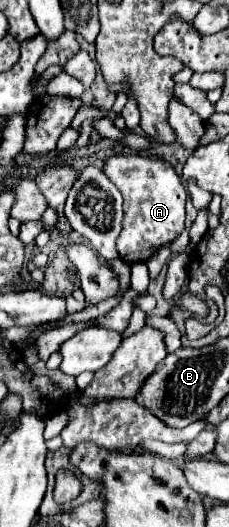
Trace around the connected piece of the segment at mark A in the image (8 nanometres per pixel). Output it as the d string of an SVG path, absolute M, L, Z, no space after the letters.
M111 155L103 163L103 173L125 199L123 231L117 239L117 249L125 263L145 263L161 245L179 237L185 227L187 191L181 177L167 161L137 155Z

